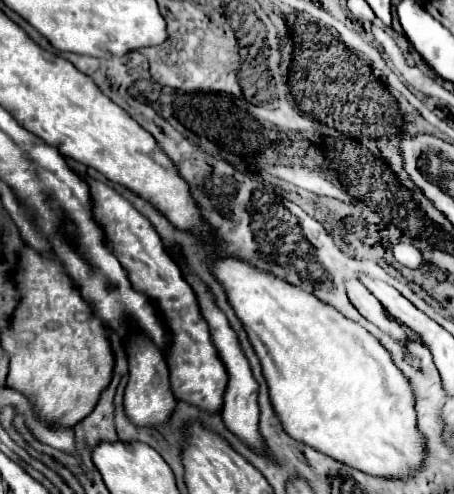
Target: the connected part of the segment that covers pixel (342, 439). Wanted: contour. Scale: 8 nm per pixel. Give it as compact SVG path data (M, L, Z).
M217 258L213 262L213 272L225 286L229 302L259 354L275 412L293 438L371 476L407 478L411 470L421 466L423 438L415 426L417 418L411 386L375 336L343 318L343 314L317 300L313 294L303 292L299 286L291 286L265 270L253 268L239 258Z

